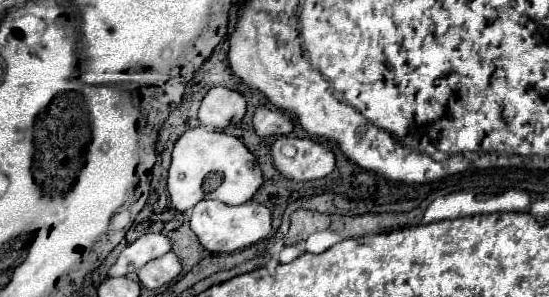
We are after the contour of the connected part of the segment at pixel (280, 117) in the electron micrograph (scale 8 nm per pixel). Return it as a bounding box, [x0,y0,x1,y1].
[253,107,293,137]

